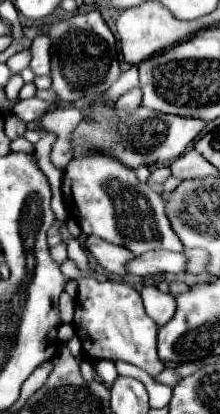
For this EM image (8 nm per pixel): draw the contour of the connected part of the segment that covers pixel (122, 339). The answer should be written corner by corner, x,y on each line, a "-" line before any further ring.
88,275
80,277
78,279
74,325
76,325
76,333
82,341
82,351
84,351
86,357
94,359
92,363
96,363
100,359
126,361
126,363
132,363
132,365
148,371
152,377
162,373
164,363
158,359
158,353
156,353
156,329
158,329
158,325
146,315
140,293
136,289
132,289
130,285
126,285
122,281
104,281
104,283
100,283
100,281
96,281
94,277
88,277

